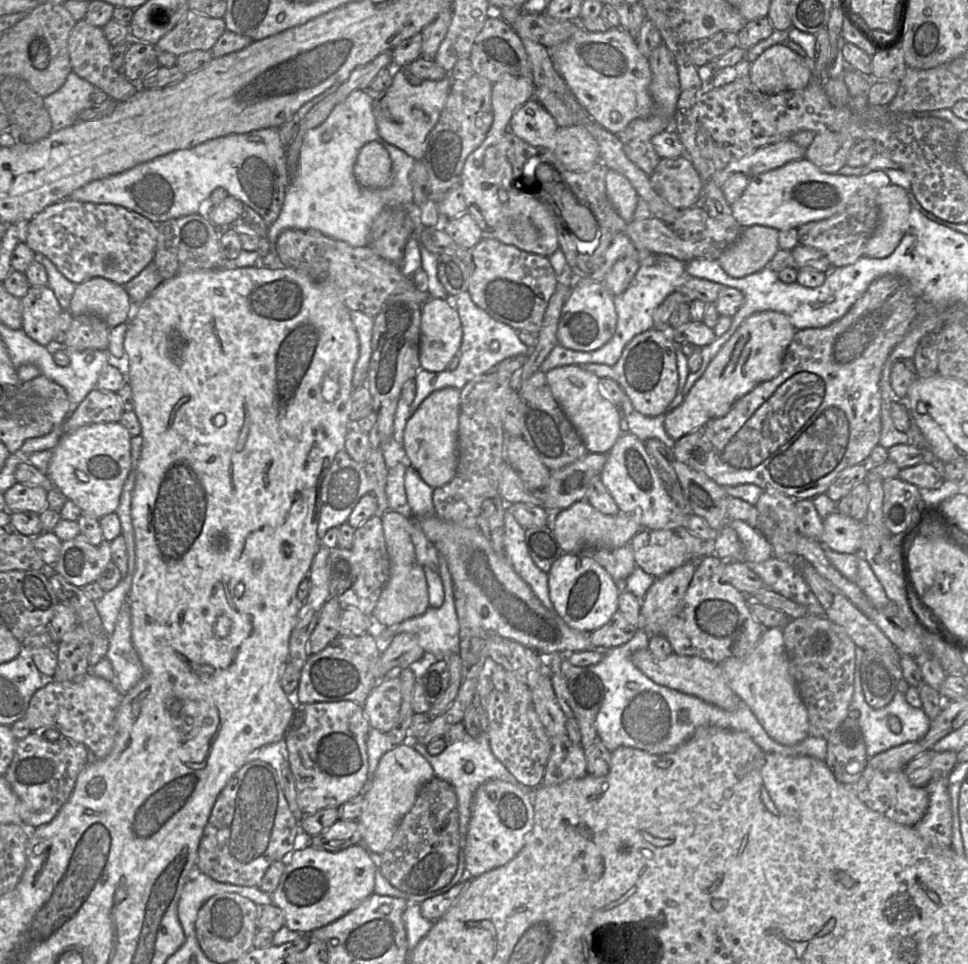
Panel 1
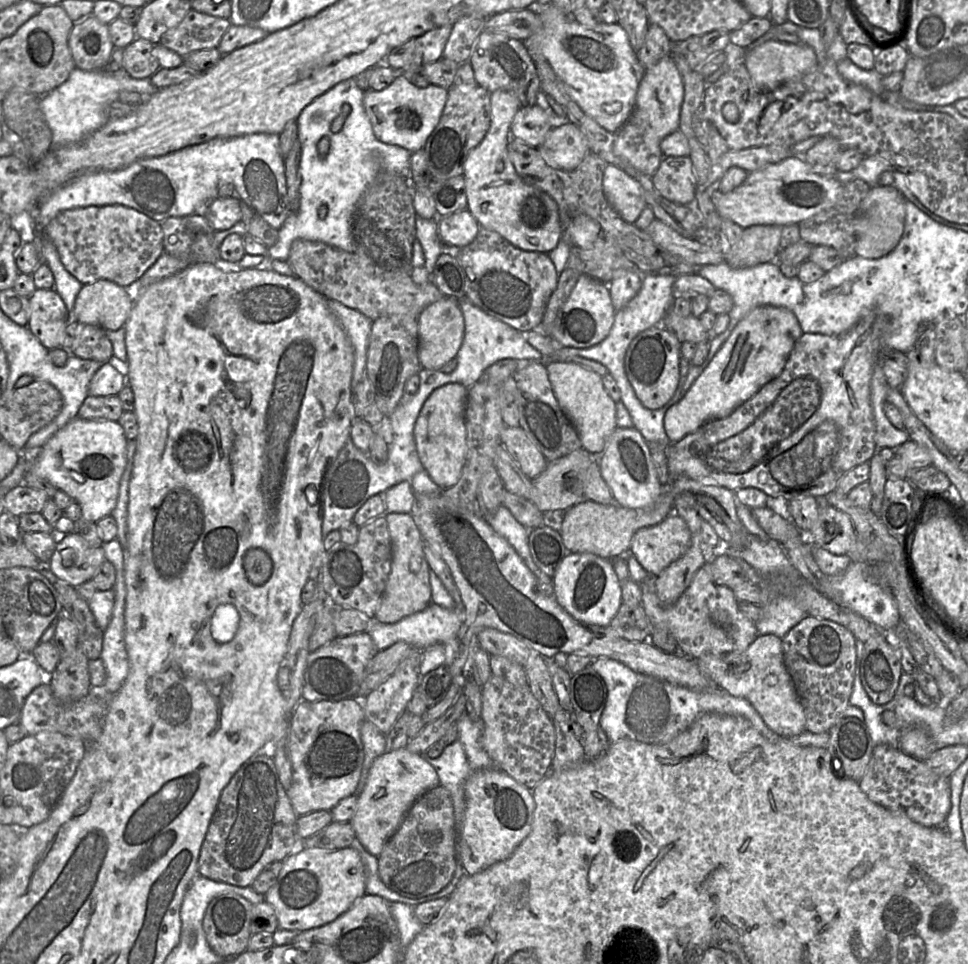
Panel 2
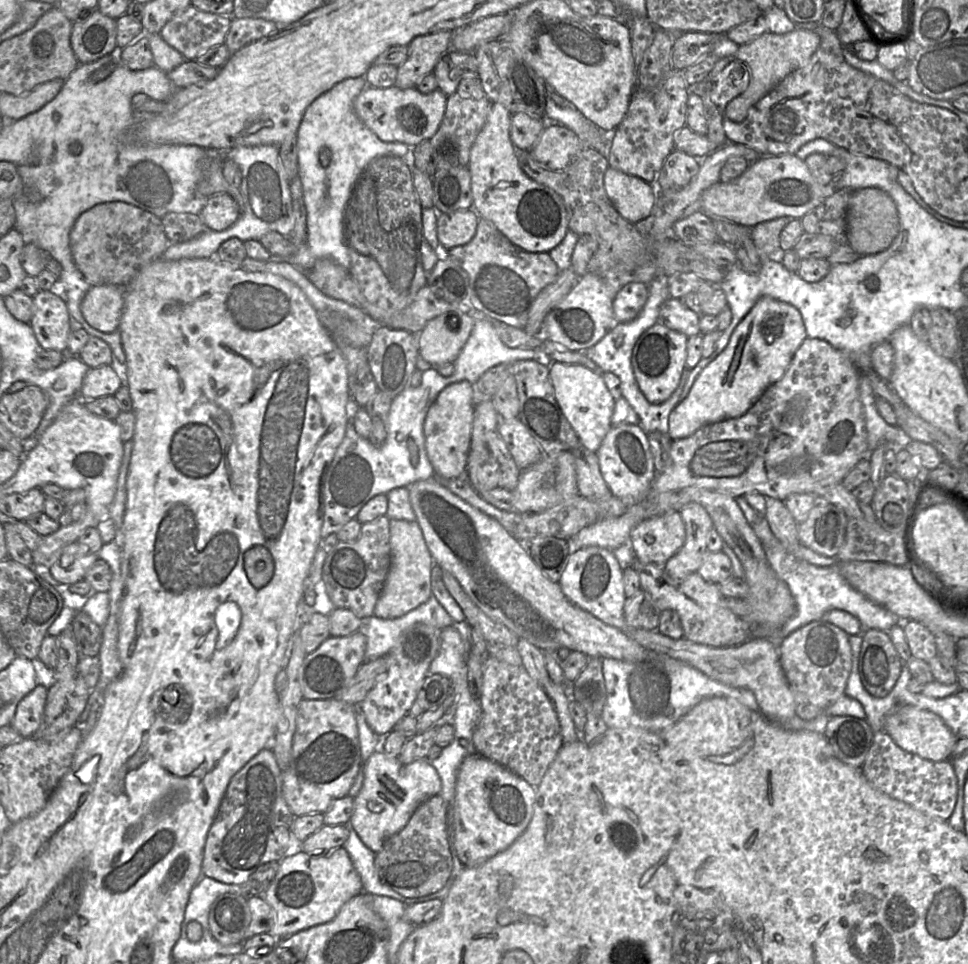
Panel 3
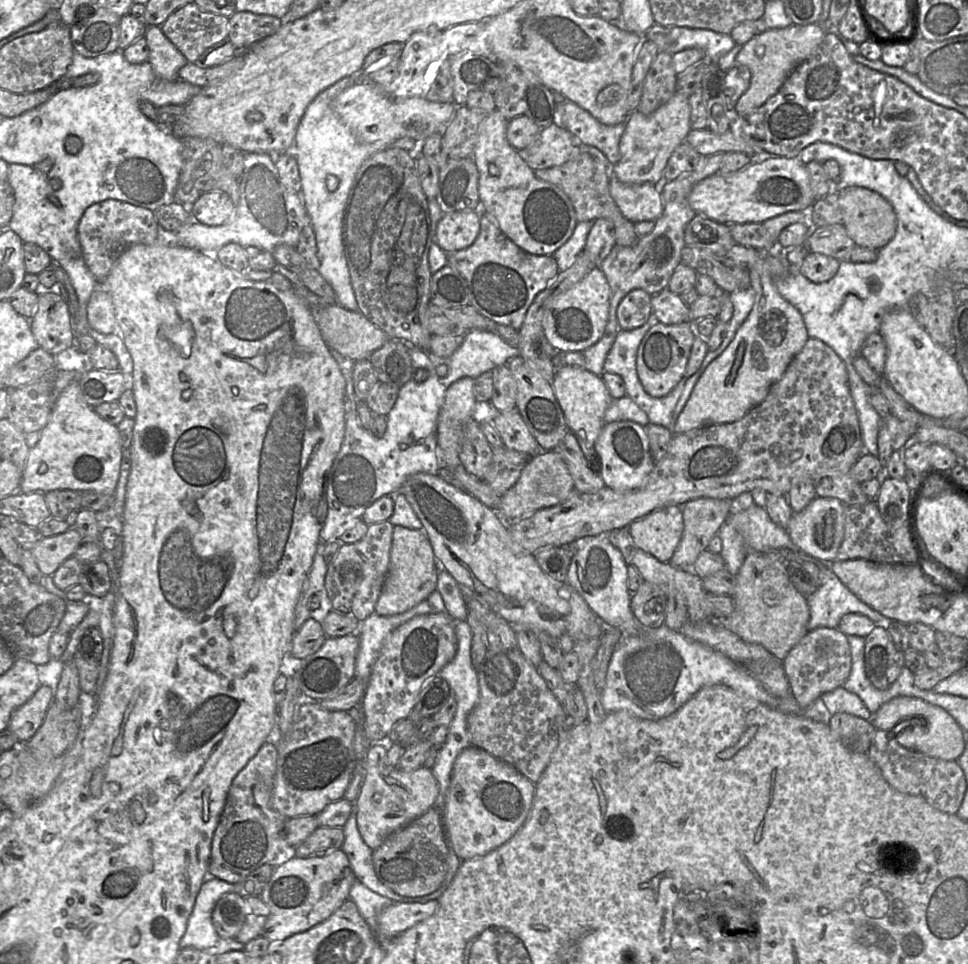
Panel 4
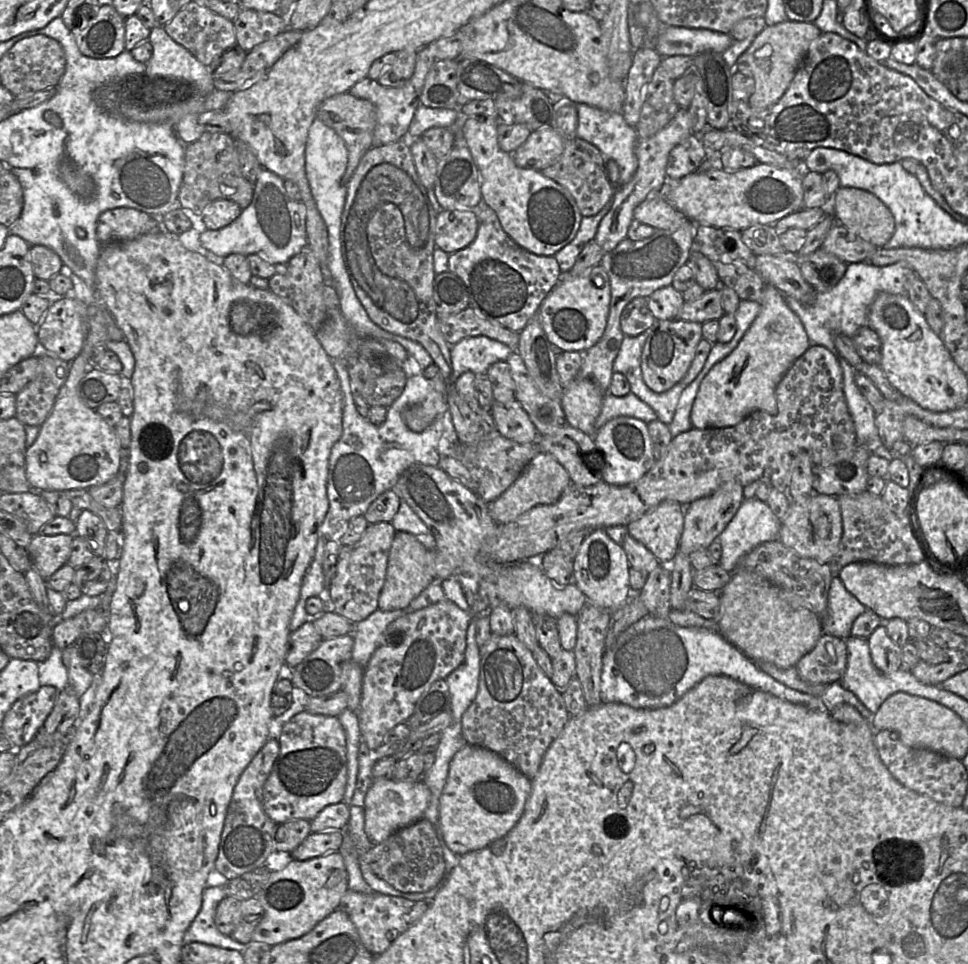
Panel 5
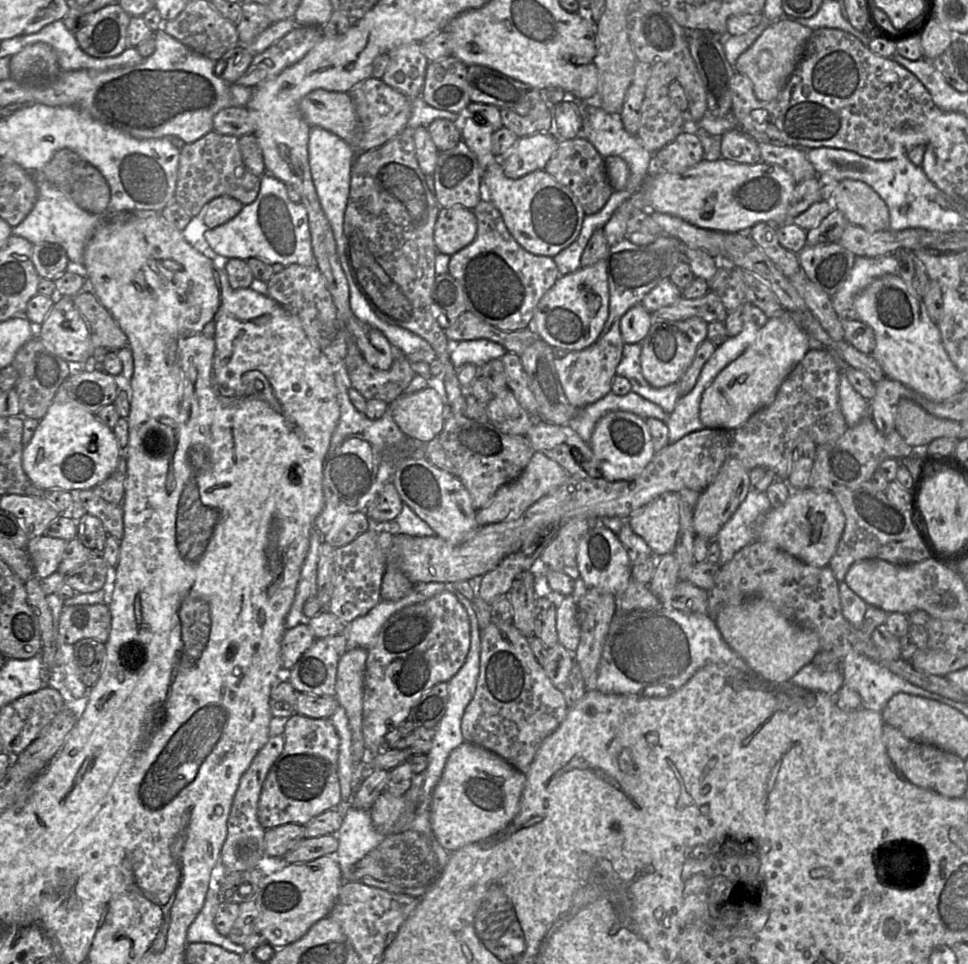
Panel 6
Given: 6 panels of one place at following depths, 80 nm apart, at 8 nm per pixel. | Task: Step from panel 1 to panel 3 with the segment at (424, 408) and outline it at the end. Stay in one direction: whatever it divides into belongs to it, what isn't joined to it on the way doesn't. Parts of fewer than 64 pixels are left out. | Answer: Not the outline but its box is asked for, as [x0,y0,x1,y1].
[423,380,474,479]

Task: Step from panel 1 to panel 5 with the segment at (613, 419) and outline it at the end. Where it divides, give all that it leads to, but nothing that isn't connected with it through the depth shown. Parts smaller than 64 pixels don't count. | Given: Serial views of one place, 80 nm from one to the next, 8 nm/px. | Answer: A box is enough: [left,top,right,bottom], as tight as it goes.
[561,379,605,436]

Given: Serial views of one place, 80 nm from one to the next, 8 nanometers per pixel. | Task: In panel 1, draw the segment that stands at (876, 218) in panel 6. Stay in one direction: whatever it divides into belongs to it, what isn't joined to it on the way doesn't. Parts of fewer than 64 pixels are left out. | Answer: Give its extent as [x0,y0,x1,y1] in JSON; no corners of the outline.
[864,184,912,258]

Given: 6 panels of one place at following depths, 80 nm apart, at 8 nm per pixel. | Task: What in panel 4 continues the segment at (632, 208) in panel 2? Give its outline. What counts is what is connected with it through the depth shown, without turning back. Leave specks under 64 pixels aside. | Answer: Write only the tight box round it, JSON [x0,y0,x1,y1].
[609,171,663,222]

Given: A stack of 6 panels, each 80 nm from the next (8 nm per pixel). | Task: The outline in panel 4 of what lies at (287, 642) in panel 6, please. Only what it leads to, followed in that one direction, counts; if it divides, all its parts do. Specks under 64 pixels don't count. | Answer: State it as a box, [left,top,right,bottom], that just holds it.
[290,616,327,660]

